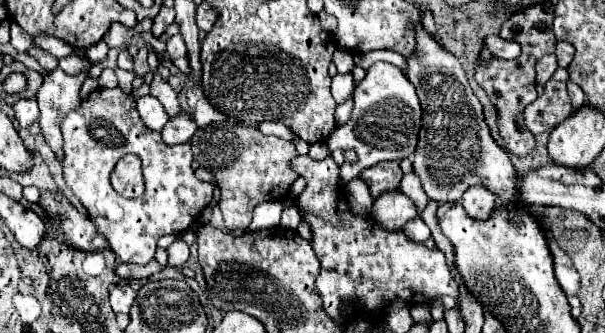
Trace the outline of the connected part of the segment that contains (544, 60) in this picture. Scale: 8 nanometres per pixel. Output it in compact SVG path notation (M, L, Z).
M554 54L542 56L540 62L538 62L538 66L536 66L536 82L544 86L550 80L550 76L554 74L556 68L558 68L558 64L556 64L556 56Z

